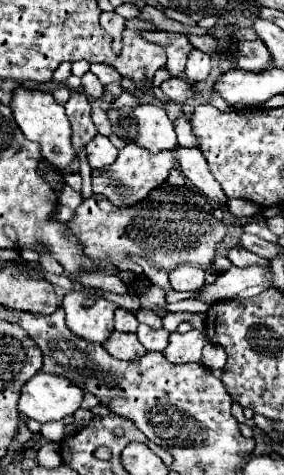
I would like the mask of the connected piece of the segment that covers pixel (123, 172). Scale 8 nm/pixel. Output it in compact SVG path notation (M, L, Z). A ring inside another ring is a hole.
M129 143L119 151L119 157L115 159L113 167L93 173L93 191L103 195L105 199L109 199L113 207L135 205L139 201L147 199L147 195L153 189L161 187L167 181L173 167L175 167L175 155L171 151L163 151L163 153L153 155L153 153L139 149L135 143Z

